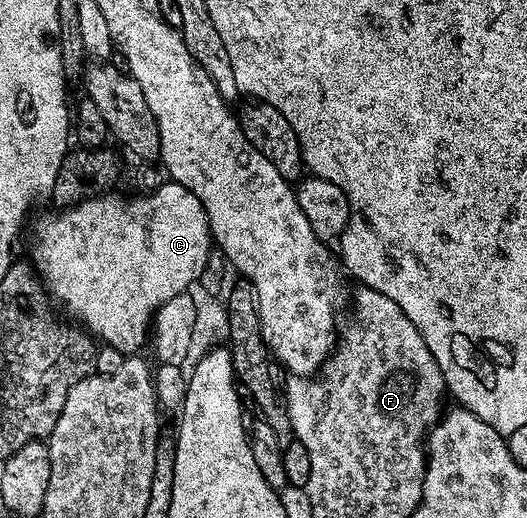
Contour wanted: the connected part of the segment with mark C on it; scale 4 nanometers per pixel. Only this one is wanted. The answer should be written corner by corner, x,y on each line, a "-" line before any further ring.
165,180
161,189
156,189
153,193
147,195
136,195
140,197
134,198
133,201
124,202
122,198
112,196
91,197
89,201
84,201
81,205
74,205
65,208
63,211
56,212
60,214
48,213
45,217
38,218
36,221
36,242
32,245
30,261
40,280
43,281
44,288
48,290
49,298
61,310
64,308
73,317
73,319
71,318
73,322
81,321
81,323
76,323
83,326
93,338
99,339
103,344
114,347
118,351
125,353
125,355
136,355
141,352
140,348
143,347
144,340
147,337
149,340
150,326
153,324
156,310
164,302
174,299
174,295
189,292
193,288
191,285
195,286
199,282
202,271
206,267
206,259
209,253
213,252
214,242
212,232
208,229
208,216
202,207
202,203
198,203
198,199
194,194
186,191
186,187
182,187
174,180

